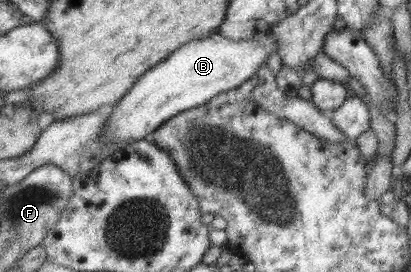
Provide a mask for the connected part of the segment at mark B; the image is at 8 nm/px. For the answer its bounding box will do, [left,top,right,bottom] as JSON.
[100,29,276,145]

